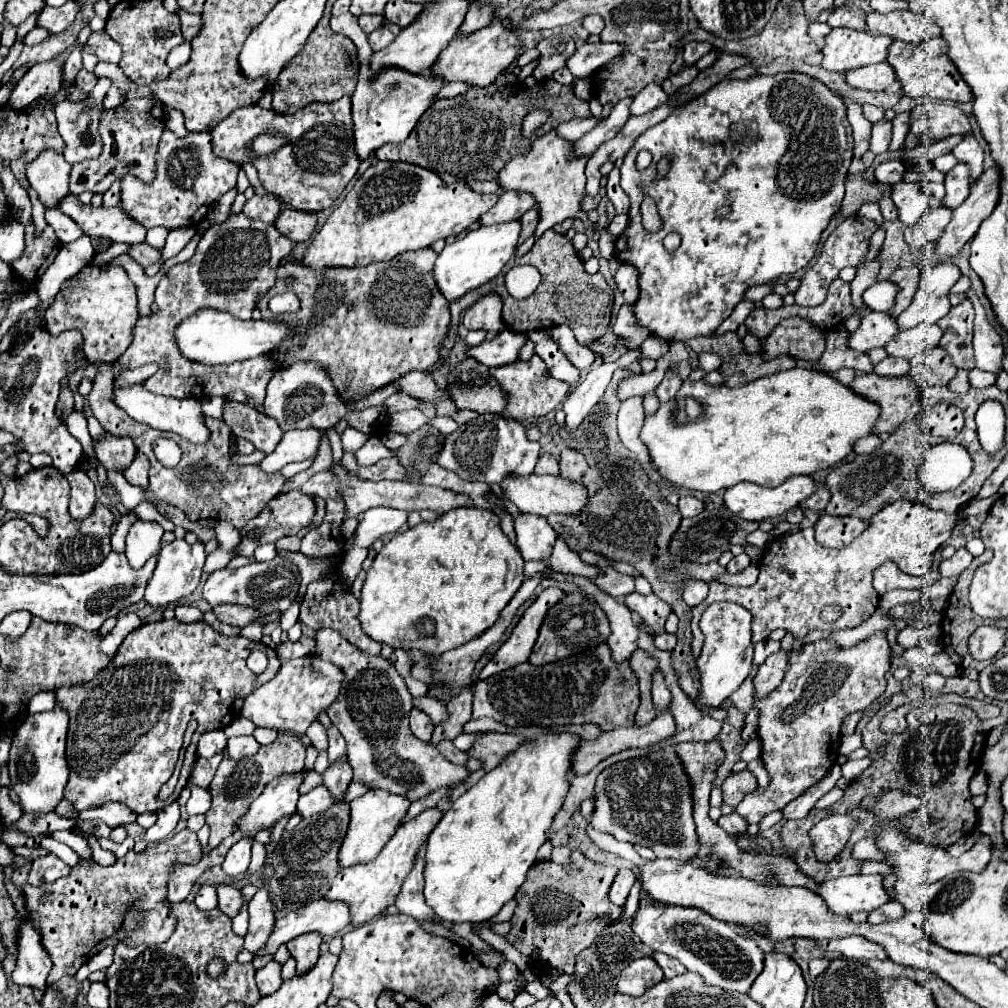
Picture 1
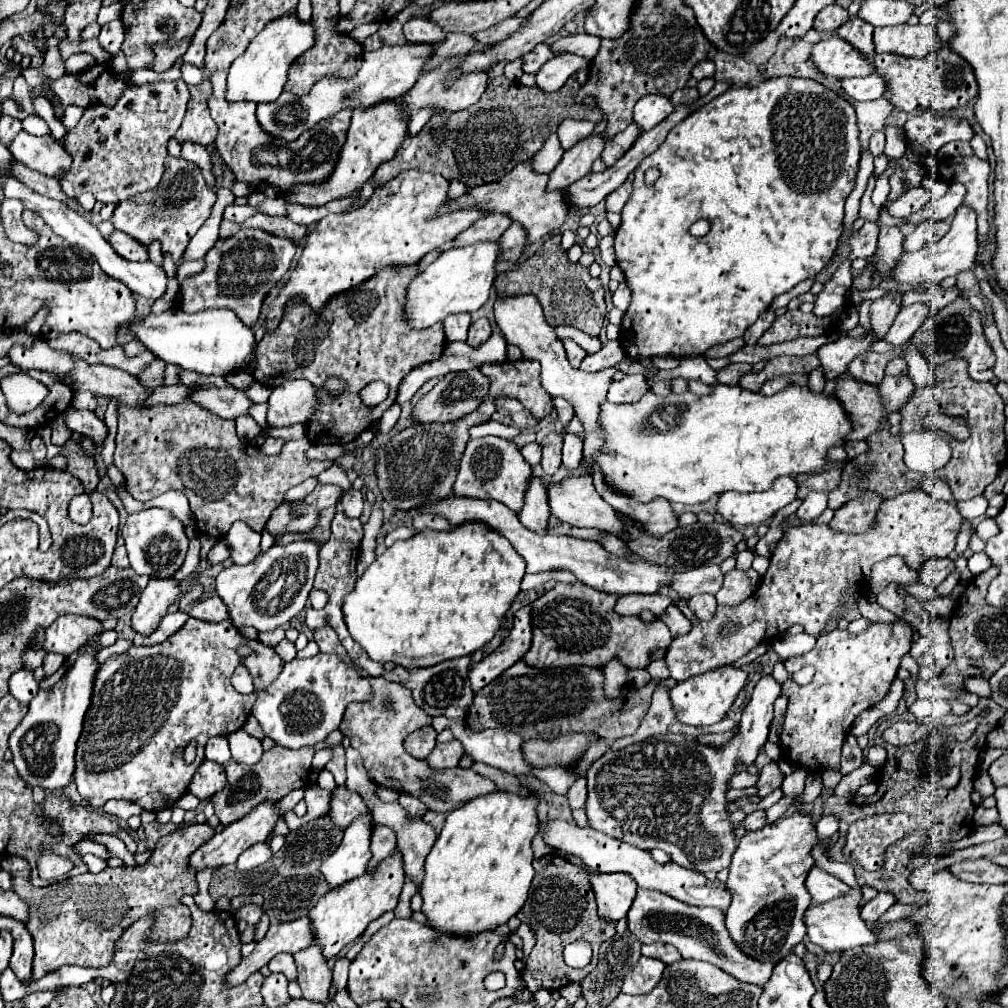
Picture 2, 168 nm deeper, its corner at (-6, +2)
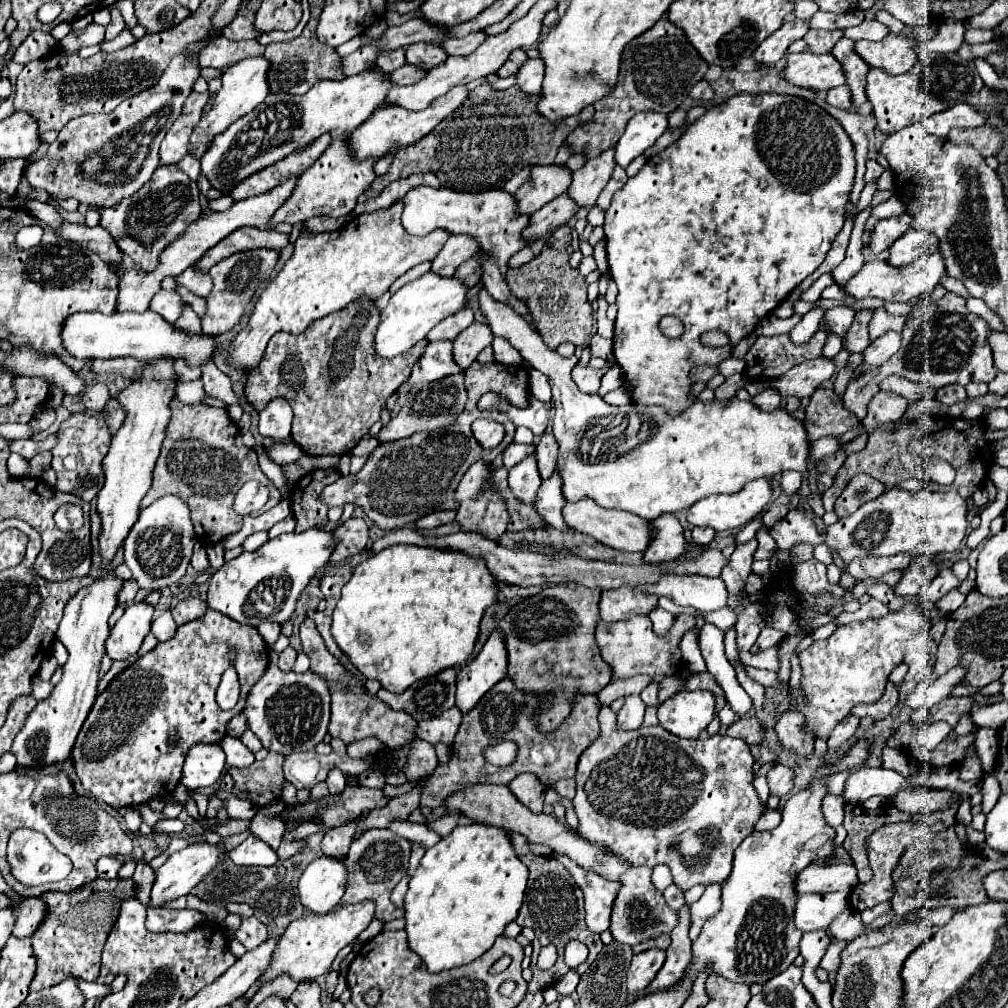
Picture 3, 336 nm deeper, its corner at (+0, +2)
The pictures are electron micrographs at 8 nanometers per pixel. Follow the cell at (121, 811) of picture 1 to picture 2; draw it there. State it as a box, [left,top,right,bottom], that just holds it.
[102,800,142,820]

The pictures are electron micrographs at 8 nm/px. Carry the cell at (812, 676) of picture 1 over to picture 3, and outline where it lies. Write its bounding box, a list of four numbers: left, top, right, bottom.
[792,602,932,738]

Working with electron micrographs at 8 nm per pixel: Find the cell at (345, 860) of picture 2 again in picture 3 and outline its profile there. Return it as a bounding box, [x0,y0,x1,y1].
[298,858,346,916]

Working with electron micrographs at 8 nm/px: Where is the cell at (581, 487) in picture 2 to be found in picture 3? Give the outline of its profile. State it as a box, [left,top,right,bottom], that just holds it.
[562,498,654,552]

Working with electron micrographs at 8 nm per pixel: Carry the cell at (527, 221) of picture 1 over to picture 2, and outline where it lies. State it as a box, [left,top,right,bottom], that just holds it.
[500,222,526,260]

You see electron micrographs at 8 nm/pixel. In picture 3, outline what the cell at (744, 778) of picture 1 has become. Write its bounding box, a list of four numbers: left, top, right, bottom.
[768,764,794,798]

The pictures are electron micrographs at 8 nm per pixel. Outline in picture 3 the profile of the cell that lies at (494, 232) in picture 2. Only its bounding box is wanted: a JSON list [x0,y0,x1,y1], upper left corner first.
[430,236,478,278]

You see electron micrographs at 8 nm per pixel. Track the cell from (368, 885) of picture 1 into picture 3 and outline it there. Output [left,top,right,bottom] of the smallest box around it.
[258,902,374,986]

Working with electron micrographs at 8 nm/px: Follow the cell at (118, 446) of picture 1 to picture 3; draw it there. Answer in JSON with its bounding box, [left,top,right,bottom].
[10,434,56,460]

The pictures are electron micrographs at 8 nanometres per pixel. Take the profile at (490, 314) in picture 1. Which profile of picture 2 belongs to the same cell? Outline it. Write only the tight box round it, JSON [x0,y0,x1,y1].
[466,318,492,346]

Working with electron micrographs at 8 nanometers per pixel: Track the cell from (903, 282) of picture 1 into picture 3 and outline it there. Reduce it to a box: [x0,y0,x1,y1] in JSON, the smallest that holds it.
[842,310,872,354]

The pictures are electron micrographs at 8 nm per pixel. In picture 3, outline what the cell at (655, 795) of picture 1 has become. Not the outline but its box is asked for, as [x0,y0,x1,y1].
[572,706,768,892]

